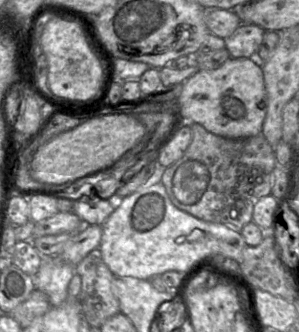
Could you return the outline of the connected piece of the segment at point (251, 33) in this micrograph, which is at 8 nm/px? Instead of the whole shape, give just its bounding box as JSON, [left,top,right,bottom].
[225,23,265,58]

